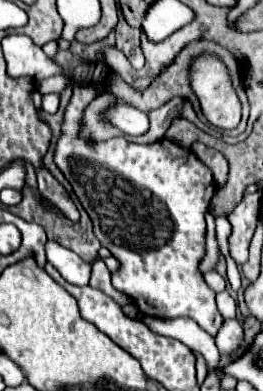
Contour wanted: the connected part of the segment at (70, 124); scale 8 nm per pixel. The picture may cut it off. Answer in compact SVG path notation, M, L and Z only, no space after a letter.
M73 81L73 95L65 107L53 161L69 179L75 195L93 219L97 239L119 261L119 269L111 273L113 287L127 293L143 315L157 315L165 319L191 317L209 335L217 335L223 317L215 305L215 293L207 287L203 275L197 271L205 251L205 211L209 209L209 199L215 191L211 171L193 155L193 151L167 139L155 141L151 145L137 145L129 143L125 137L115 137L109 141L89 141L81 137L79 129L83 127L83 111L93 99L105 93L105 87L105 81Z

